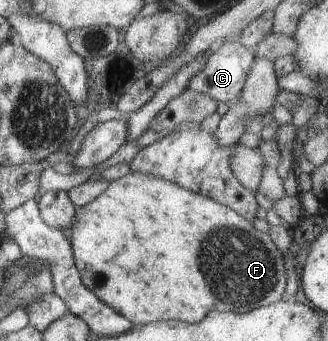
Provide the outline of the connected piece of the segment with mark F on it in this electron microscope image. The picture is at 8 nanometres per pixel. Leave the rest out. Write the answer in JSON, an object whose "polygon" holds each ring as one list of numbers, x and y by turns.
{"polygon":[[129,173,111,181,109,187,88,204,77,208,71,226,70,243,74,250,74,263,79,271,82,283,99,300,122,314,135,325,148,325,159,321,183,321,186,323,201,322,211,311,226,313,246,313,259,307,276,304,282,301,287,285,287,272,284,265,285,255,277,249,271,237,253,227,253,223,239,216,232,208,223,206,202,194,188,191,175,183,141,173]]}

